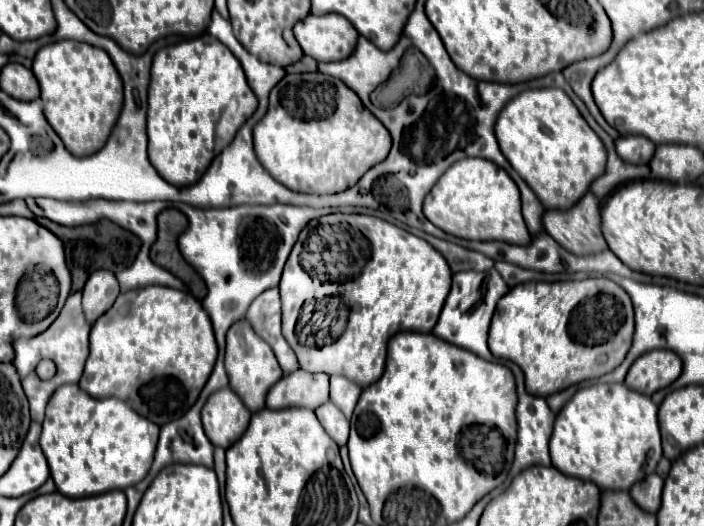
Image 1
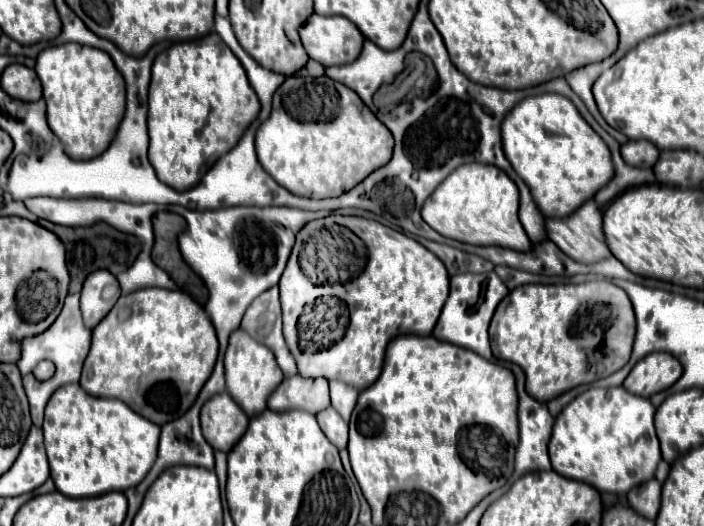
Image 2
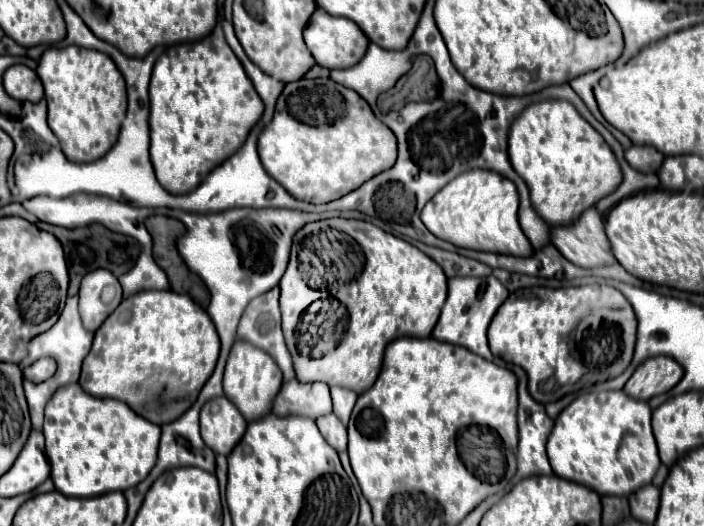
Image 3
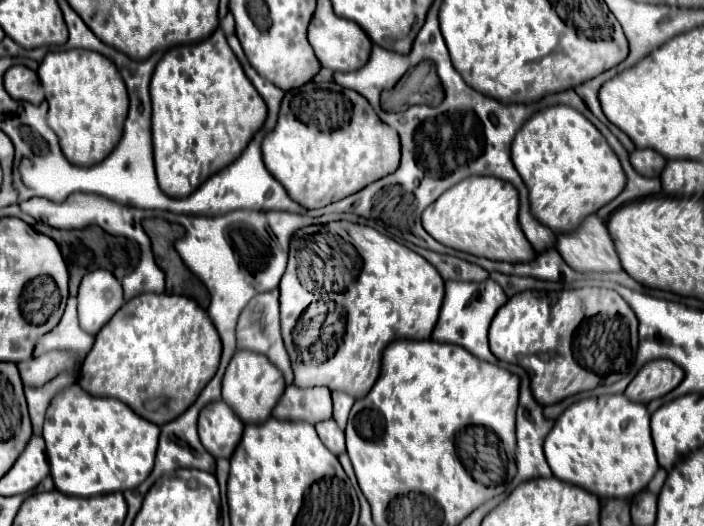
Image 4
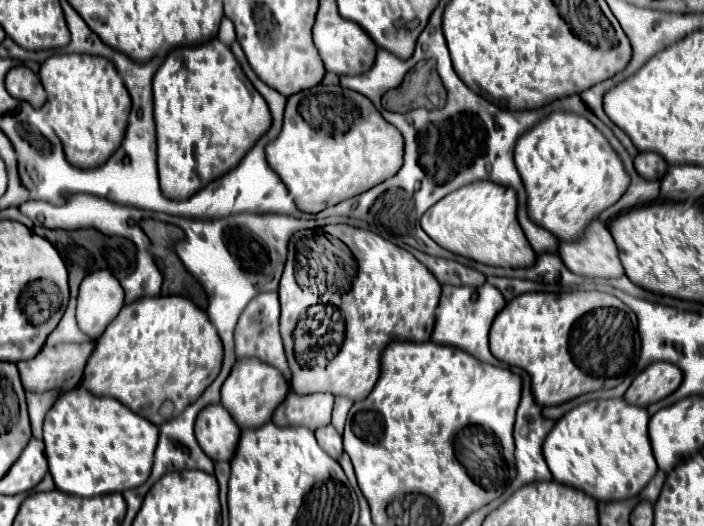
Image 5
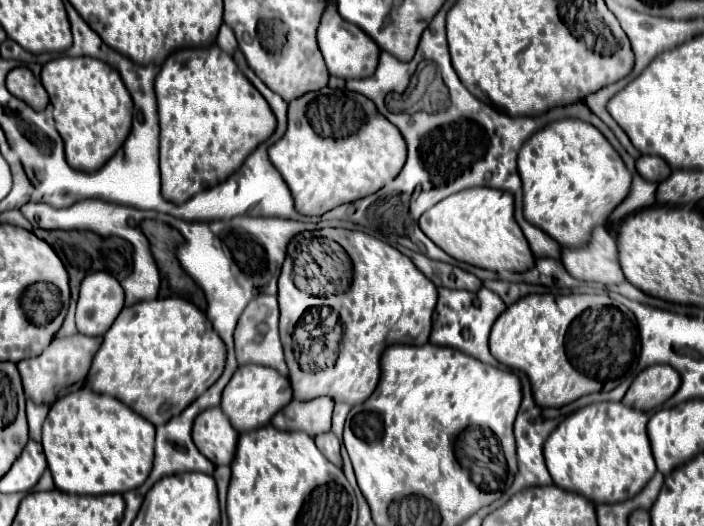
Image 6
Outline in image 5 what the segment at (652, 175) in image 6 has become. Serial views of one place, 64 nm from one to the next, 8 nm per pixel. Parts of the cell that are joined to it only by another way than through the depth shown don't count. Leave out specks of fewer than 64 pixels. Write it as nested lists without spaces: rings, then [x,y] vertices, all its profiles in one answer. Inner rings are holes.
[[[640,152],[634,158],[634,168],[646,180],[660,180],[668,168],[668,162],[656,152]]]

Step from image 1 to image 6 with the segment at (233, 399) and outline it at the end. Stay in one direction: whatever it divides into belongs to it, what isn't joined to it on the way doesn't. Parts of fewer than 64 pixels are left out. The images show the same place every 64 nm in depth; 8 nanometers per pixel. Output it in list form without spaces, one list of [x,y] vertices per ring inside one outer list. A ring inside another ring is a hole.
[[[220,406],[208,408],[196,416],[192,438],[196,448],[200,448],[200,452],[216,466],[228,466],[236,454],[238,432]]]

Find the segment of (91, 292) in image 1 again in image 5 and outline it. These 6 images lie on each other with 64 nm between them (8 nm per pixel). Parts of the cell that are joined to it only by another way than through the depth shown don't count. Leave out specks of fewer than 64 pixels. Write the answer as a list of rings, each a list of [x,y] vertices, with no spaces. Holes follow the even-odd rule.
[[[110,270],[88,274],[78,292],[76,320],[84,334],[98,338],[124,306],[124,290]]]

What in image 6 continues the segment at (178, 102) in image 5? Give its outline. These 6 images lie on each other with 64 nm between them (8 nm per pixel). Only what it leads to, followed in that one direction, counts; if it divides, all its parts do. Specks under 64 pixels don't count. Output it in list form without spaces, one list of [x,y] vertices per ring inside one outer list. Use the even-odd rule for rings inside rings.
[[[214,44],[206,48],[184,48],[170,54],[156,76],[156,100],[160,118],[162,196],[174,204],[182,204],[204,188],[220,184],[230,172],[236,172],[244,158],[276,128],[276,118],[268,102],[264,102],[260,92],[240,74],[234,58]]]

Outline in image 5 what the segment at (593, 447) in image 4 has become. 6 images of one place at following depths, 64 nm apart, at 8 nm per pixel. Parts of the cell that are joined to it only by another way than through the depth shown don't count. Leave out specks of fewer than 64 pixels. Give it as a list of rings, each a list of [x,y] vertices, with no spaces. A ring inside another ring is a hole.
[[[602,398],[578,404],[556,422],[556,428],[544,440],[544,458],[554,480],[584,490],[596,500],[626,500],[638,496],[658,470],[648,438],[648,420],[650,414],[646,408],[632,406],[624,398]]]

